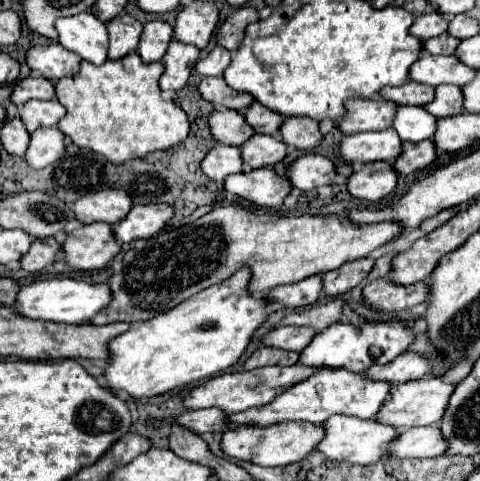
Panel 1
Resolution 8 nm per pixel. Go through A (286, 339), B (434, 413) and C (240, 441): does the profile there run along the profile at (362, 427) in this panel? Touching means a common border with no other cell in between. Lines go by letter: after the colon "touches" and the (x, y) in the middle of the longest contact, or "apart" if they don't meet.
A: apart
B: touches (388, 424)
C: touches (323, 435)

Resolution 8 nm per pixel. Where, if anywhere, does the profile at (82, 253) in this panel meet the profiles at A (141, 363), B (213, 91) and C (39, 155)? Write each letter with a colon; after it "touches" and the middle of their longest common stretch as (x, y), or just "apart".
A: apart
B: apart
C: apart

